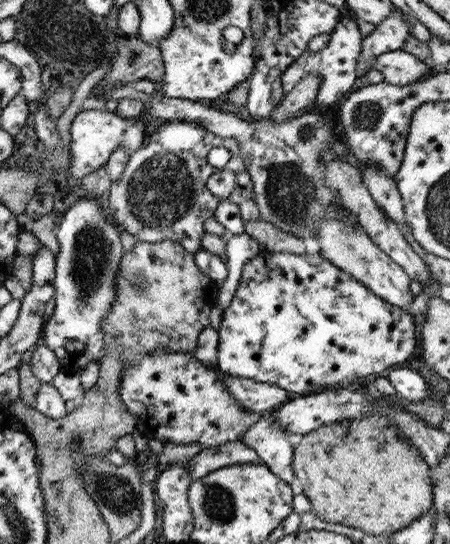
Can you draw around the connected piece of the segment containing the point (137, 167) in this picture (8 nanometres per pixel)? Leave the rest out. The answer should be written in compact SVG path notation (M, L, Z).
M168 120L148 135L148 141L129 155L118 181L112 181L108 189L106 213L120 233L132 235L136 241L154 243L172 239L182 245L188 253L203 249L200 237L204 233L202 223L213 216L218 197L206 188L206 180L218 169L206 162L206 153L212 147L223 146L230 152L230 159L223 167L235 173L236 186L228 199L239 207L242 221L259 217L254 202L254 190L249 174L239 160L236 139L216 137L210 131L194 123Z

